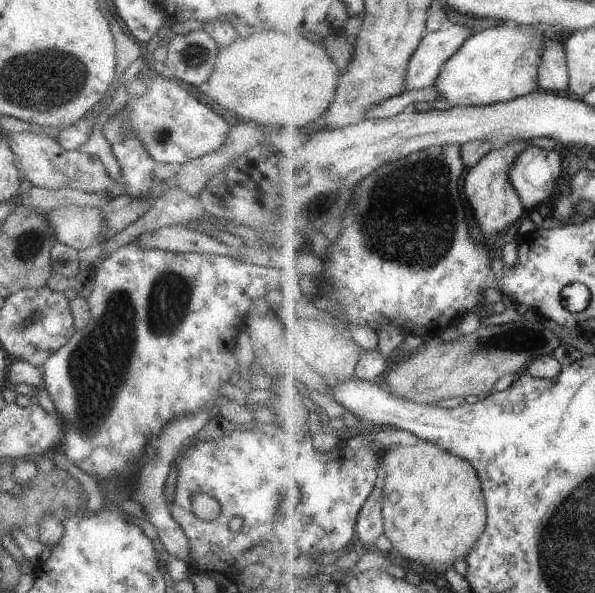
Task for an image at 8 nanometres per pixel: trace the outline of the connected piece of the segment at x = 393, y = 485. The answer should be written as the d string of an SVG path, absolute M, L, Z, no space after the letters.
M425 440L411 447L396 446L388 450L382 457L382 463L386 469L382 499L385 537L391 542L393 553L440 574L453 568L454 562L466 560L484 534L488 520L487 501L482 492L479 472L472 463Z

